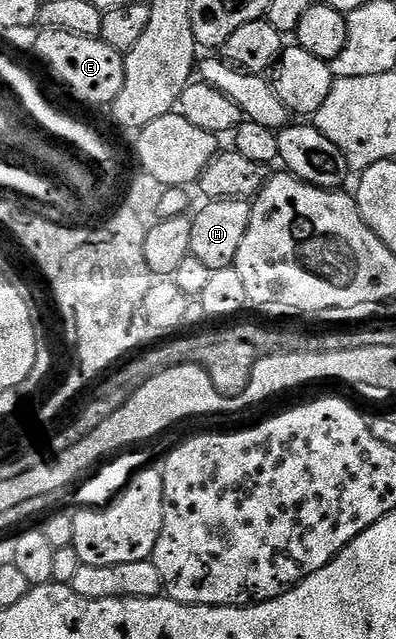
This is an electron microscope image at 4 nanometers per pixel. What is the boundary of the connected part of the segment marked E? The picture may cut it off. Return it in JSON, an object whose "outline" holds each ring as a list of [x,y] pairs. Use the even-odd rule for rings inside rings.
{"outline":[[[40,30],[35,39],[35,51],[39,59],[80,99],[83,103],[92,103],[99,107],[102,103],[114,104],[115,98],[125,85],[124,52],[105,45],[101,38],[77,37],[77,33]]]}

